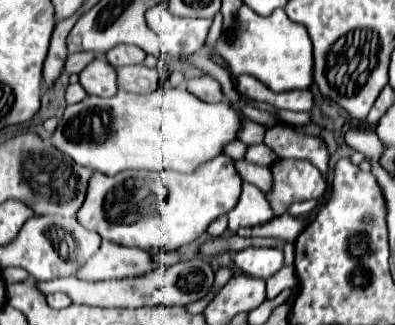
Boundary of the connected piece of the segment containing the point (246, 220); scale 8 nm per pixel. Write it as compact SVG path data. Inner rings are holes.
M244 183L242 189L242 199L238 205L228 213L228 229L238 231L240 227L252 227L270 221L273 217L273 211L266 195L250 183Z

